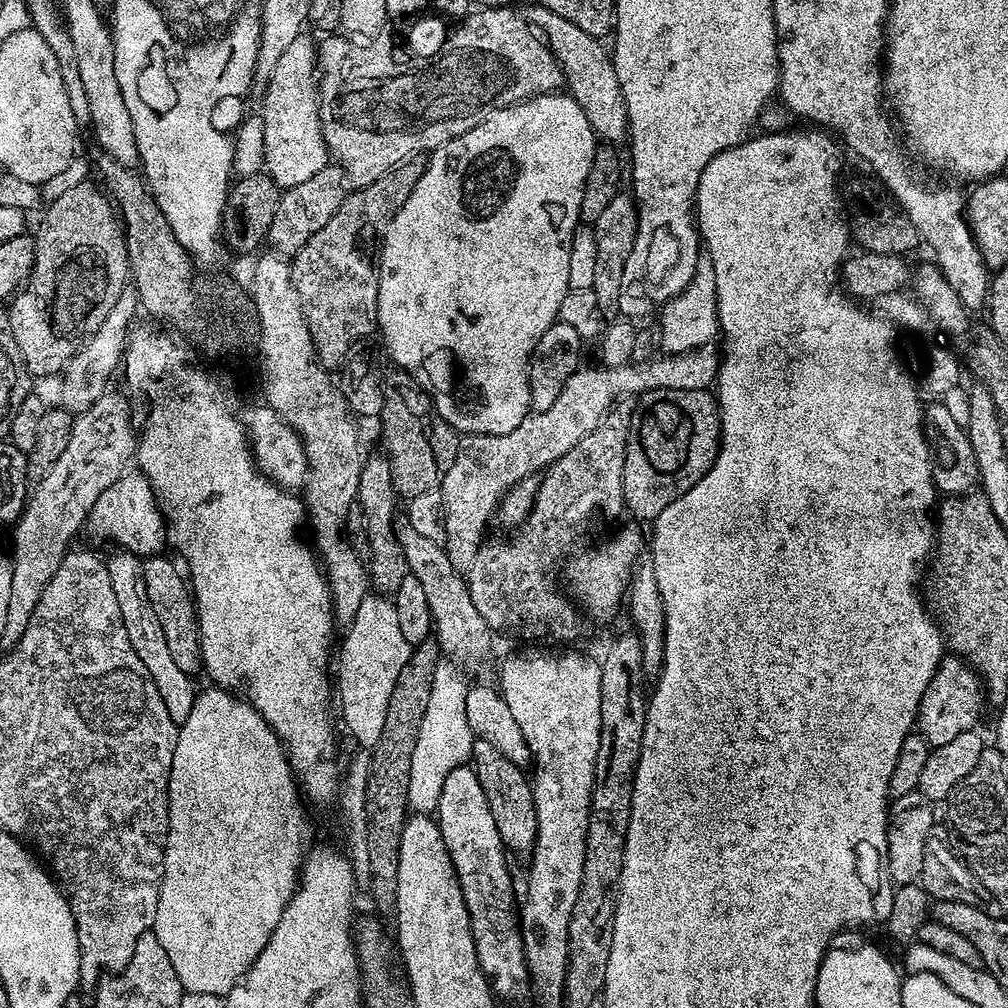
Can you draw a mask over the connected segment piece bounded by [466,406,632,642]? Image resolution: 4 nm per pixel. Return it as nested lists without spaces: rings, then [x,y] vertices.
[[[620,407],[609,410],[600,420],[599,426],[590,434],[586,434],[586,438],[582,438],[582,442],[578,442],[574,450],[562,454],[562,458],[548,465],[540,480],[540,489],[536,492],[532,513],[509,535],[512,536],[509,540],[488,538],[480,545],[478,558],[474,558],[474,566],[470,566],[466,579],[470,598],[473,599],[478,614],[482,615],[483,620],[495,633],[520,638],[540,638],[547,634],[550,638],[564,642],[581,636],[584,630],[583,615],[566,594],[565,597],[562,593],[556,592],[556,576],[552,571],[556,567],[557,571],[565,557],[573,551],[572,543],[579,538],[580,531],[591,522],[592,516],[598,515],[603,508],[612,516],[625,511],[622,466],[626,438],[630,434],[632,408]]]

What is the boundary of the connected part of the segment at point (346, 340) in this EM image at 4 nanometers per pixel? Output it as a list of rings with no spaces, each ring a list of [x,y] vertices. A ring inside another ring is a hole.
[[[420,158],[407,160],[405,164],[400,164],[394,170],[382,174],[378,182],[370,182],[370,186],[349,191],[326,226],[318,230],[310,238],[310,242],[306,242],[306,246],[302,246],[302,250],[291,257],[294,290],[298,294],[298,302],[310,326],[310,334],[314,338],[316,359],[325,369],[332,370],[335,364],[336,367],[343,365],[346,357],[351,353],[348,351],[359,340],[364,340],[371,332],[377,331],[378,264],[374,259],[374,249],[377,247],[382,226],[387,225],[392,215],[406,202],[406,198],[410,198],[418,178],[422,178],[424,165],[425,161]]]

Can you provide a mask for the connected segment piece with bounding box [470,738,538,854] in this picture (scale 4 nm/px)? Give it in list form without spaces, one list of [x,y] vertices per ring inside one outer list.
[[[483,738],[473,739],[470,767],[478,774],[478,783],[486,793],[486,802],[490,806],[490,814],[494,814],[494,826],[498,826],[498,834],[502,838],[505,849],[509,853],[531,853],[538,834],[538,818],[534,810],[536,799],[532,797],[532,782],[521,765],[510,762],[494,742]]]

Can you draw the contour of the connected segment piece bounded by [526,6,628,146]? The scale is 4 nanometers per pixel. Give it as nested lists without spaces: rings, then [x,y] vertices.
[[[529,7],[526,19],[533,29],[546,41],[548,49],[554,54],[554,58],[560,63],[560,69],[564,71],[564,83],[567,91],[582,106],[590,126],[596,131],[597,137],[609,145],[619,145],[628,139],[628,115],[626,114],[626,102],[622,90],[618,86],[618,78],[614,74],[612,58],[607,47],[604,48],[599,39],[586,30],[578,30],[574,22],[566,22],[558,14],[554,14],[545,8]]]

